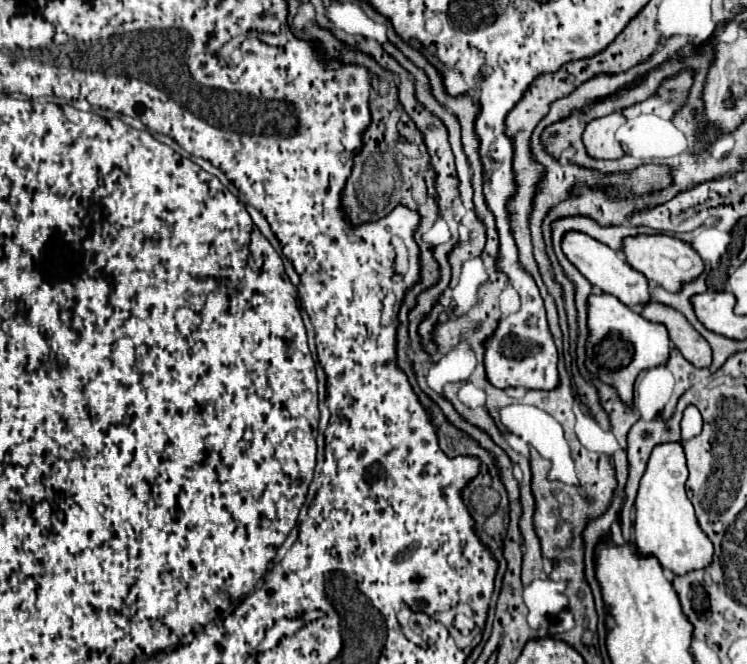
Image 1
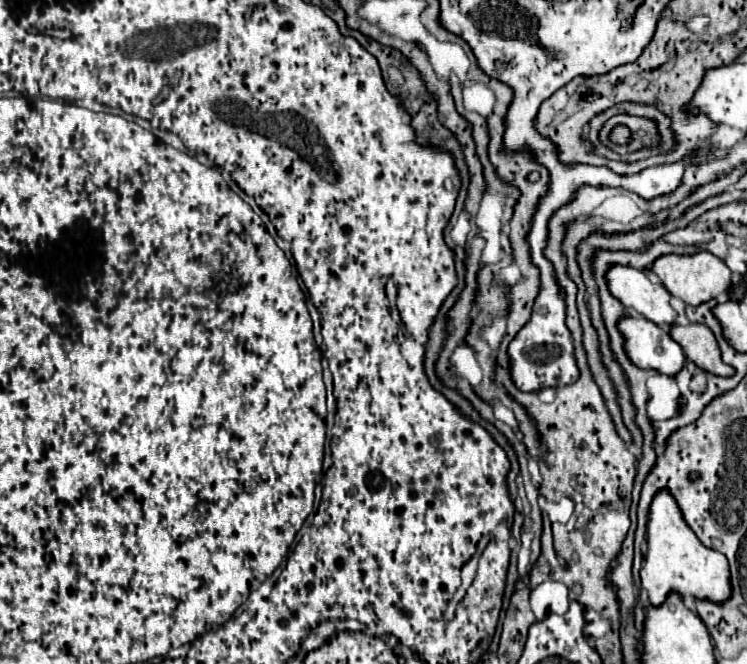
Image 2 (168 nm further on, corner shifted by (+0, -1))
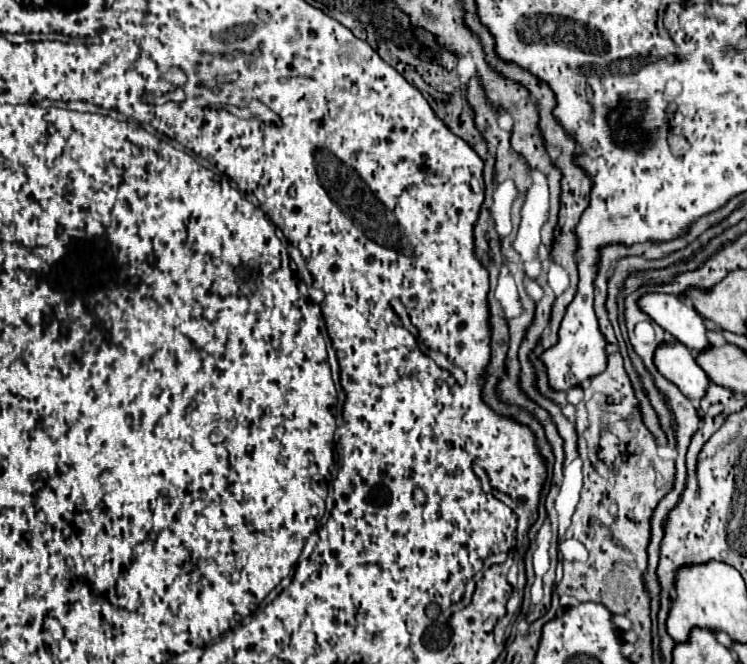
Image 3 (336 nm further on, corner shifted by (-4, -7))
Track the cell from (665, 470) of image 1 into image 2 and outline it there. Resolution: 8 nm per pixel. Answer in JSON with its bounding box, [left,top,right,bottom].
[641,489,731,605]

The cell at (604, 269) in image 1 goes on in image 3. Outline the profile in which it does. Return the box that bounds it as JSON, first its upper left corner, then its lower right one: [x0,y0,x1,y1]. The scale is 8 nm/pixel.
[639,293,711,353]

